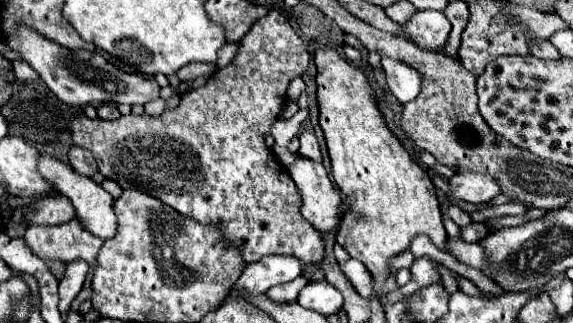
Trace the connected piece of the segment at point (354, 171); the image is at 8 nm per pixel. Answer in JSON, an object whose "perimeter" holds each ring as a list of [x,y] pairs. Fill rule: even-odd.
{"perimeter":[[[331,48],[317,50],[315,64],[321,110],[319,122],[325,132],[333,178],[347,204],[337,230],[337,244],[341,244],[351,258],[367,266],[375,290],[379,290],[381,280],[387,280],[391,274],[389,260],[409,250],[415,236],[425,234],[439,250],[445,250],[447,232],[441,222],[435,186],[427,172],[409,158],[407,150],[385,126],[365,74]],[[383,170],[387,170],[387,174],[383,174]]]}

